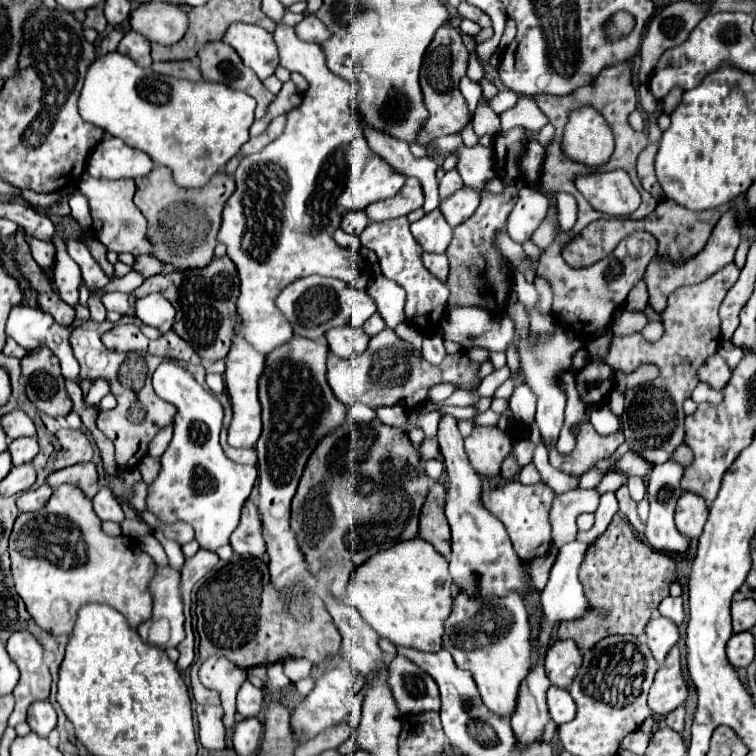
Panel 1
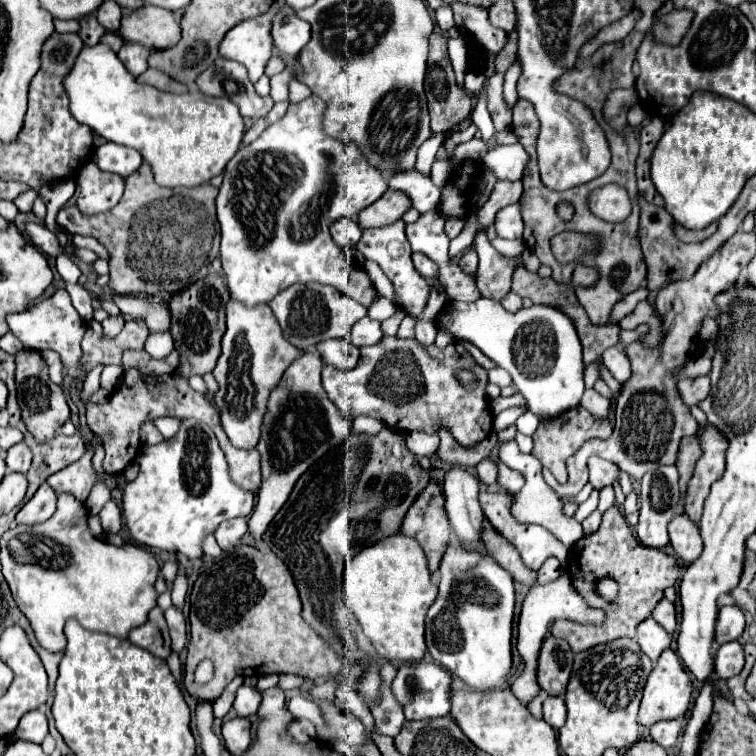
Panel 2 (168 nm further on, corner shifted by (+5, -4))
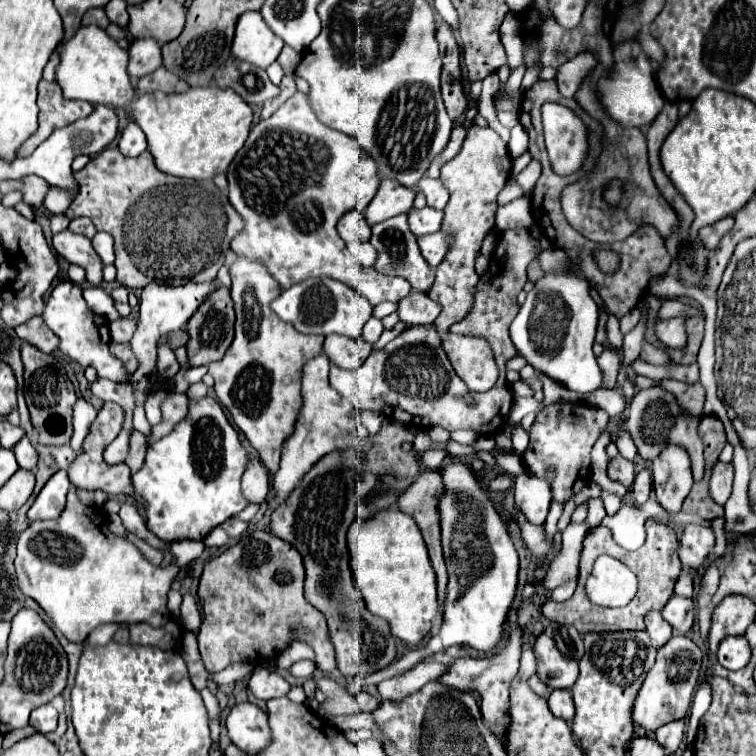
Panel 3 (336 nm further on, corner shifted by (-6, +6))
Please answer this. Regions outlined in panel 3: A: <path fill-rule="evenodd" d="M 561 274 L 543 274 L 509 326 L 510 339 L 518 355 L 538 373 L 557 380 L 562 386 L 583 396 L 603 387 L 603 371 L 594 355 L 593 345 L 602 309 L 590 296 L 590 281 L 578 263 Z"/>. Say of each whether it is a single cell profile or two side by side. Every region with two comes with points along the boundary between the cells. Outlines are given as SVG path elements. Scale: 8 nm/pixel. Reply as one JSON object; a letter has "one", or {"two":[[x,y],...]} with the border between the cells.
{"A":"one"}

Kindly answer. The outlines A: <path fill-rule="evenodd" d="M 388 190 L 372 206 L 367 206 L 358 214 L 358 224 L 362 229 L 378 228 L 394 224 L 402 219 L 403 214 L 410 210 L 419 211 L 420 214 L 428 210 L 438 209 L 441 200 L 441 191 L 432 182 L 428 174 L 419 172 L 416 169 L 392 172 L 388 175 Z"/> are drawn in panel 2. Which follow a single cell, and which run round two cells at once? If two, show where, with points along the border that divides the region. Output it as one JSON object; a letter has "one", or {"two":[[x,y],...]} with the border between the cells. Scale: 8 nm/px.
{"A":{"two":[[388,189],[399,189],[402,191],[410,200],[412,209]]}}

